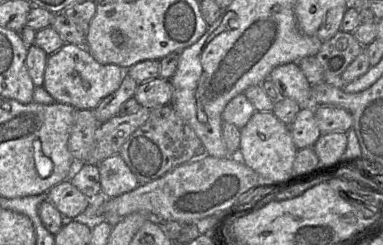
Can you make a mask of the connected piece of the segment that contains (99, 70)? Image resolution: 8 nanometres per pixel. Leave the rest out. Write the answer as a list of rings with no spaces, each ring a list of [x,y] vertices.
[[[65,43],[61,49],[48,56],[43,87],[55,102],[70,105],[76,110],[94,110],[103,98],[120,87],[125,71],[115,64],[100,64],[86,47]]]

